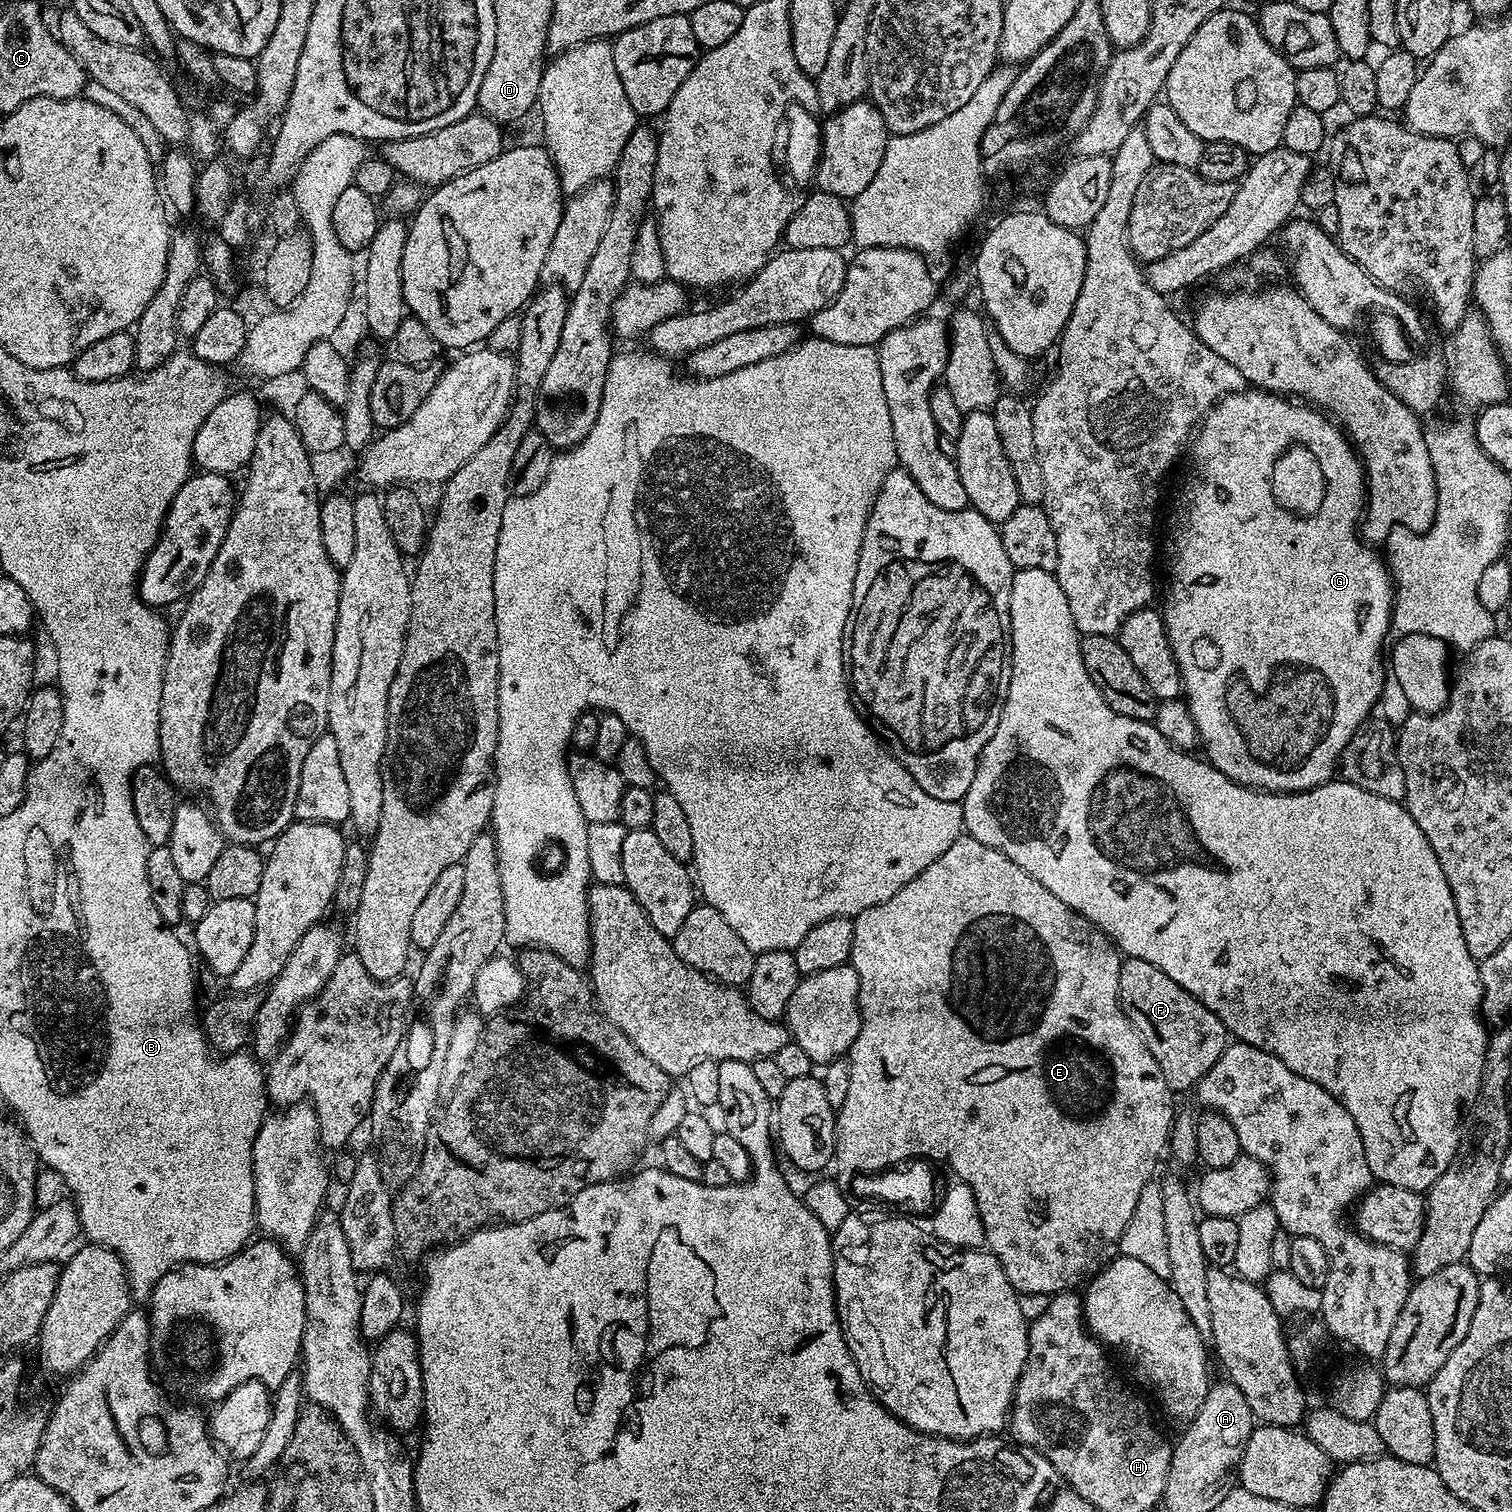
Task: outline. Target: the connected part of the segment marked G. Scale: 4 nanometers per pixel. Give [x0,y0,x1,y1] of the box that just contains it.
[1162,386,1394,792]

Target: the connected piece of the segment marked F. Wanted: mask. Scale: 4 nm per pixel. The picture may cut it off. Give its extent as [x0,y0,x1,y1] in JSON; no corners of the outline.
[1118,957,1230,1093]

